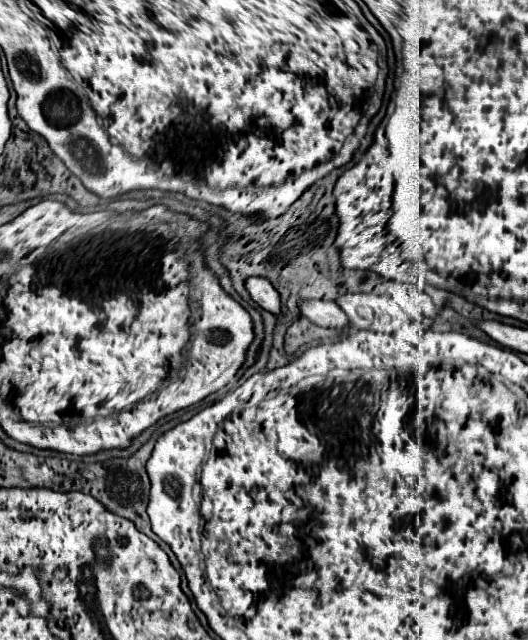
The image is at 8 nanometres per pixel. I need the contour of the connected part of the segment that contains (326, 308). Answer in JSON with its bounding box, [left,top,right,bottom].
[298,299,350,329]

